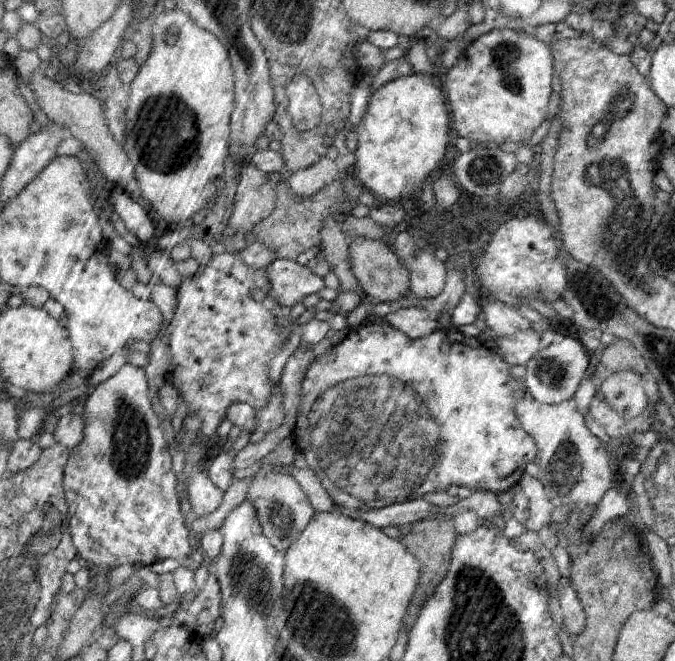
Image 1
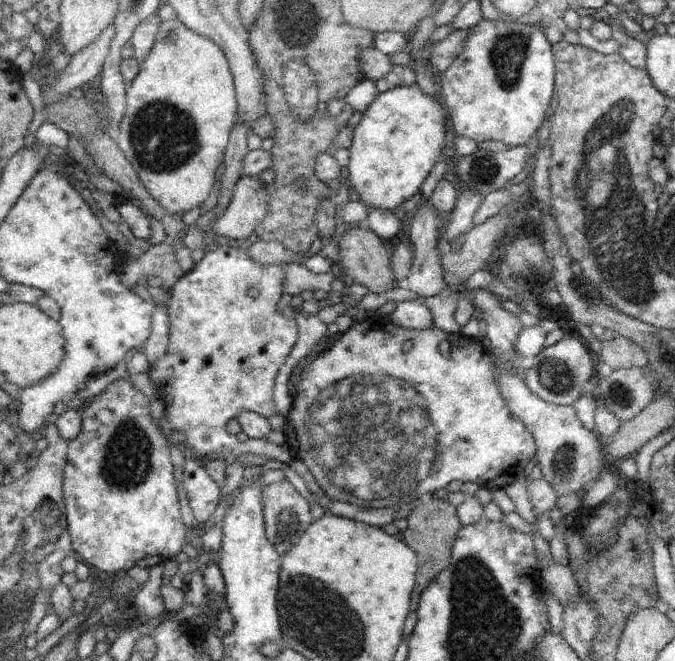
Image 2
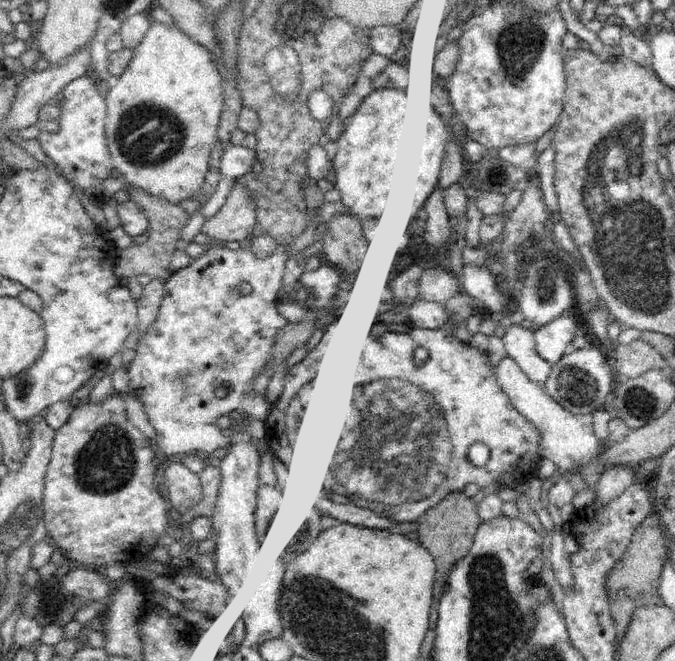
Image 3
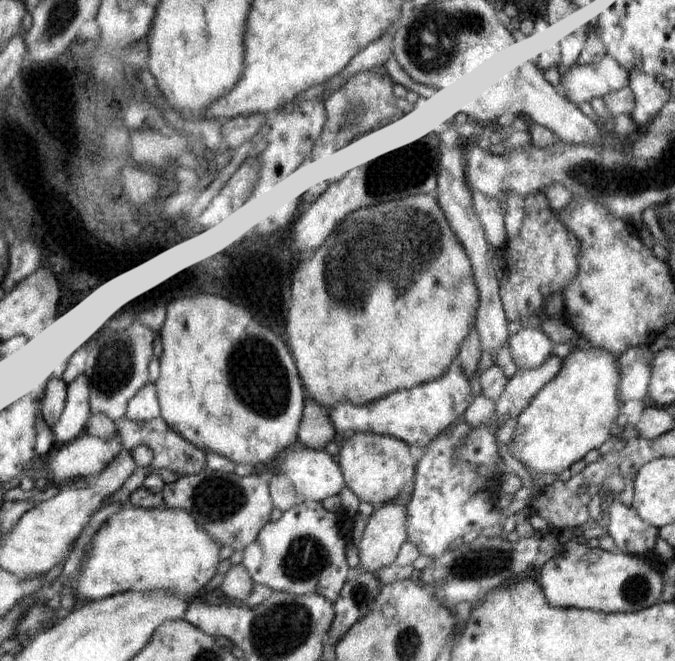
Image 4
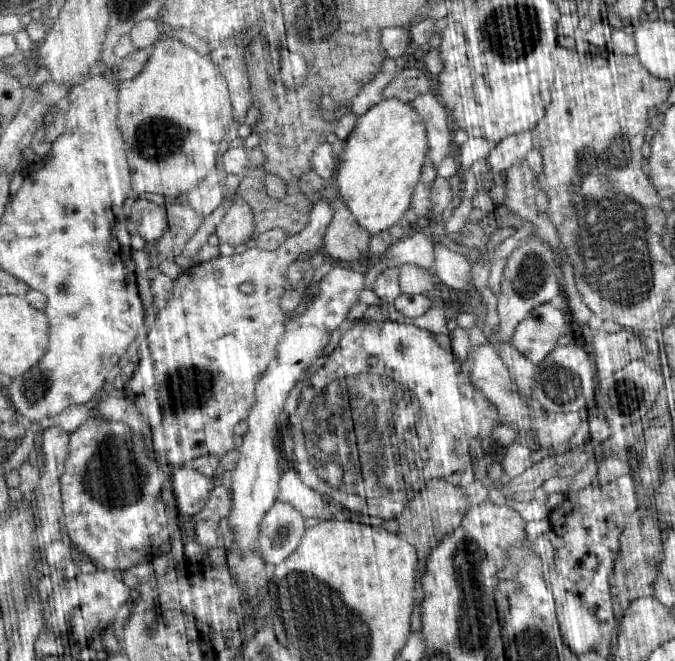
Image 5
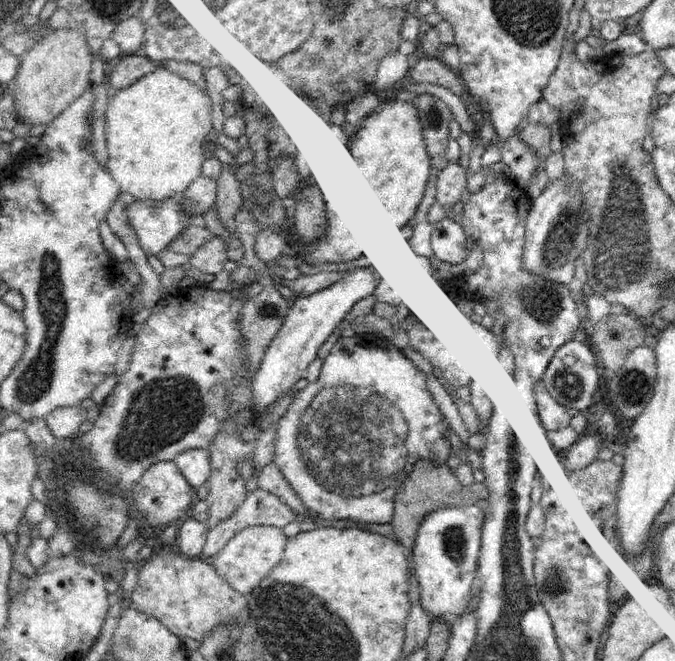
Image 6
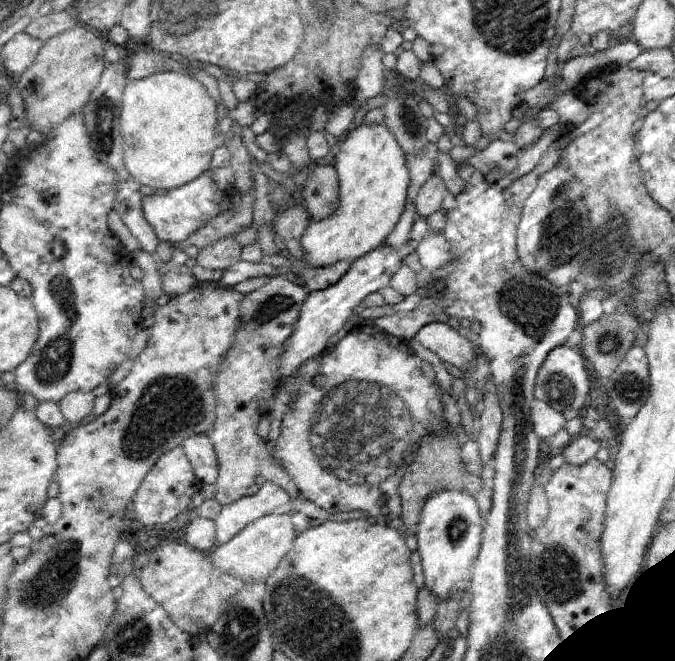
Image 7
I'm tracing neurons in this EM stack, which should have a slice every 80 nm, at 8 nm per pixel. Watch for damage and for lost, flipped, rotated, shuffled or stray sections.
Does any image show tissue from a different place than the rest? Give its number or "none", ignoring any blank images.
4

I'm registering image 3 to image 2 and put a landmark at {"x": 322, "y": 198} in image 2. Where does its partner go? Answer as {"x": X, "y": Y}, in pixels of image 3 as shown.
{"x": 315, "y": 196}

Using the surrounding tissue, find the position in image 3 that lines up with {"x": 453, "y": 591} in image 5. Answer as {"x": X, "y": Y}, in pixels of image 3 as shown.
{"x": 470, "y": 597}

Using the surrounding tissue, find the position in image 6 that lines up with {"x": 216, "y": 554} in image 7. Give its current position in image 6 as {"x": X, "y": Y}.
{"x": 203, "y": 564}

